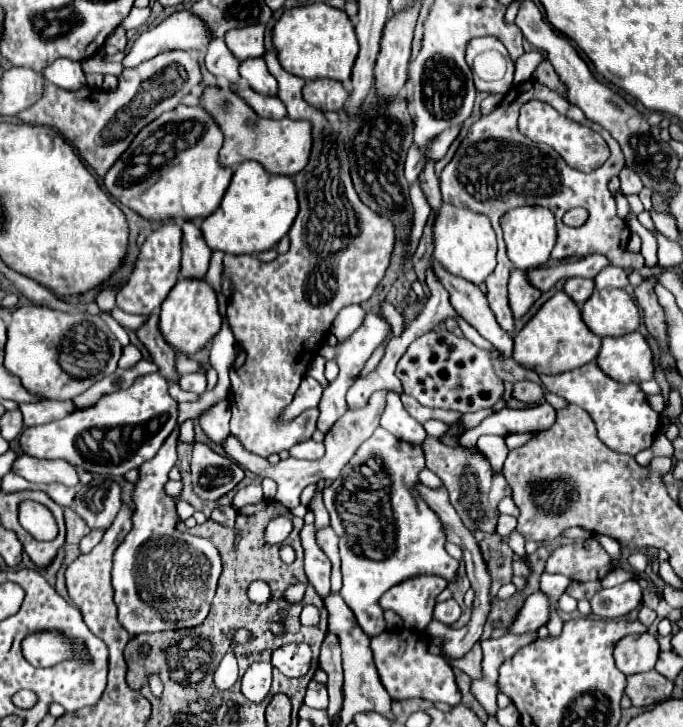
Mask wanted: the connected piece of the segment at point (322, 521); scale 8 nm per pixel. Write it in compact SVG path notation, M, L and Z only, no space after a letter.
M316 491L316 495L314 495L310 507L312 507L314 515L316 515L316 523L314 523L314 525L316 525L318 529L328 527L328 525L330 525L330 521L328 521L328 511L326 511L326 507L324 507L324 503L322 503L322 495L320 495L318 491Z

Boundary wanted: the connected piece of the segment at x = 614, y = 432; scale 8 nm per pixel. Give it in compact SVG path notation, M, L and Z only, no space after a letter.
M596 361L582 365L580 369L572 369L568 373L560 375L540 375L540 381L546 391L556 393L564 397L568 403L574 403L582 407L594 421L596 431L600 441L610 447L616 453L626 453L626 455L636 455L642 449L648 449L662 429L660 415L650 407L646 393L640 389L638 383L618 383L610 379L598 365Z

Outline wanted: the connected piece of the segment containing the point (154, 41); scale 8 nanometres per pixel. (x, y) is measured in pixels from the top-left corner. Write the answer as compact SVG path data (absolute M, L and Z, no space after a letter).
M182 9L166 17L158 27L144 31L130 53L124 57L124 69L132 69L160 53L182 49L182 51L198 51L208 45L212 39L208 27L200 17L194 17L192 11Z

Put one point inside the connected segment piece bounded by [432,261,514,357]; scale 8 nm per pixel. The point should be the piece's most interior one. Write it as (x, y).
(470, 303)

